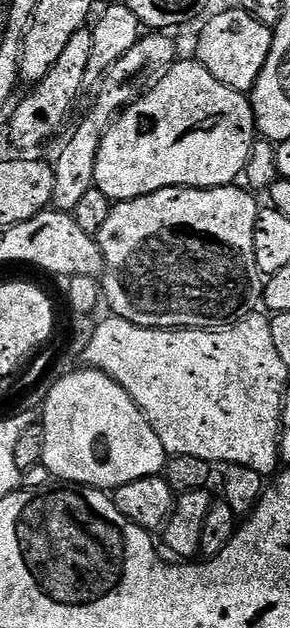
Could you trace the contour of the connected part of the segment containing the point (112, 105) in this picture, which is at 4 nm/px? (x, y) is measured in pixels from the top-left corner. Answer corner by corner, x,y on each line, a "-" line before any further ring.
167,34
140,35
137,46
107,71
102,82
94,93
95,101
91,109
83,116
83,121
75,128
75,133
67,140
67,145
59,152
59,157
53,160
55,169
55,198
54,207
60,212
74,213
77,202
89,189
95,187
95,171
97,170
97,154
101,150
101,142
105,134
115,123
120,112
126,110
133,102
137,102
151,88
169,74
169,70
177,63
175,44

